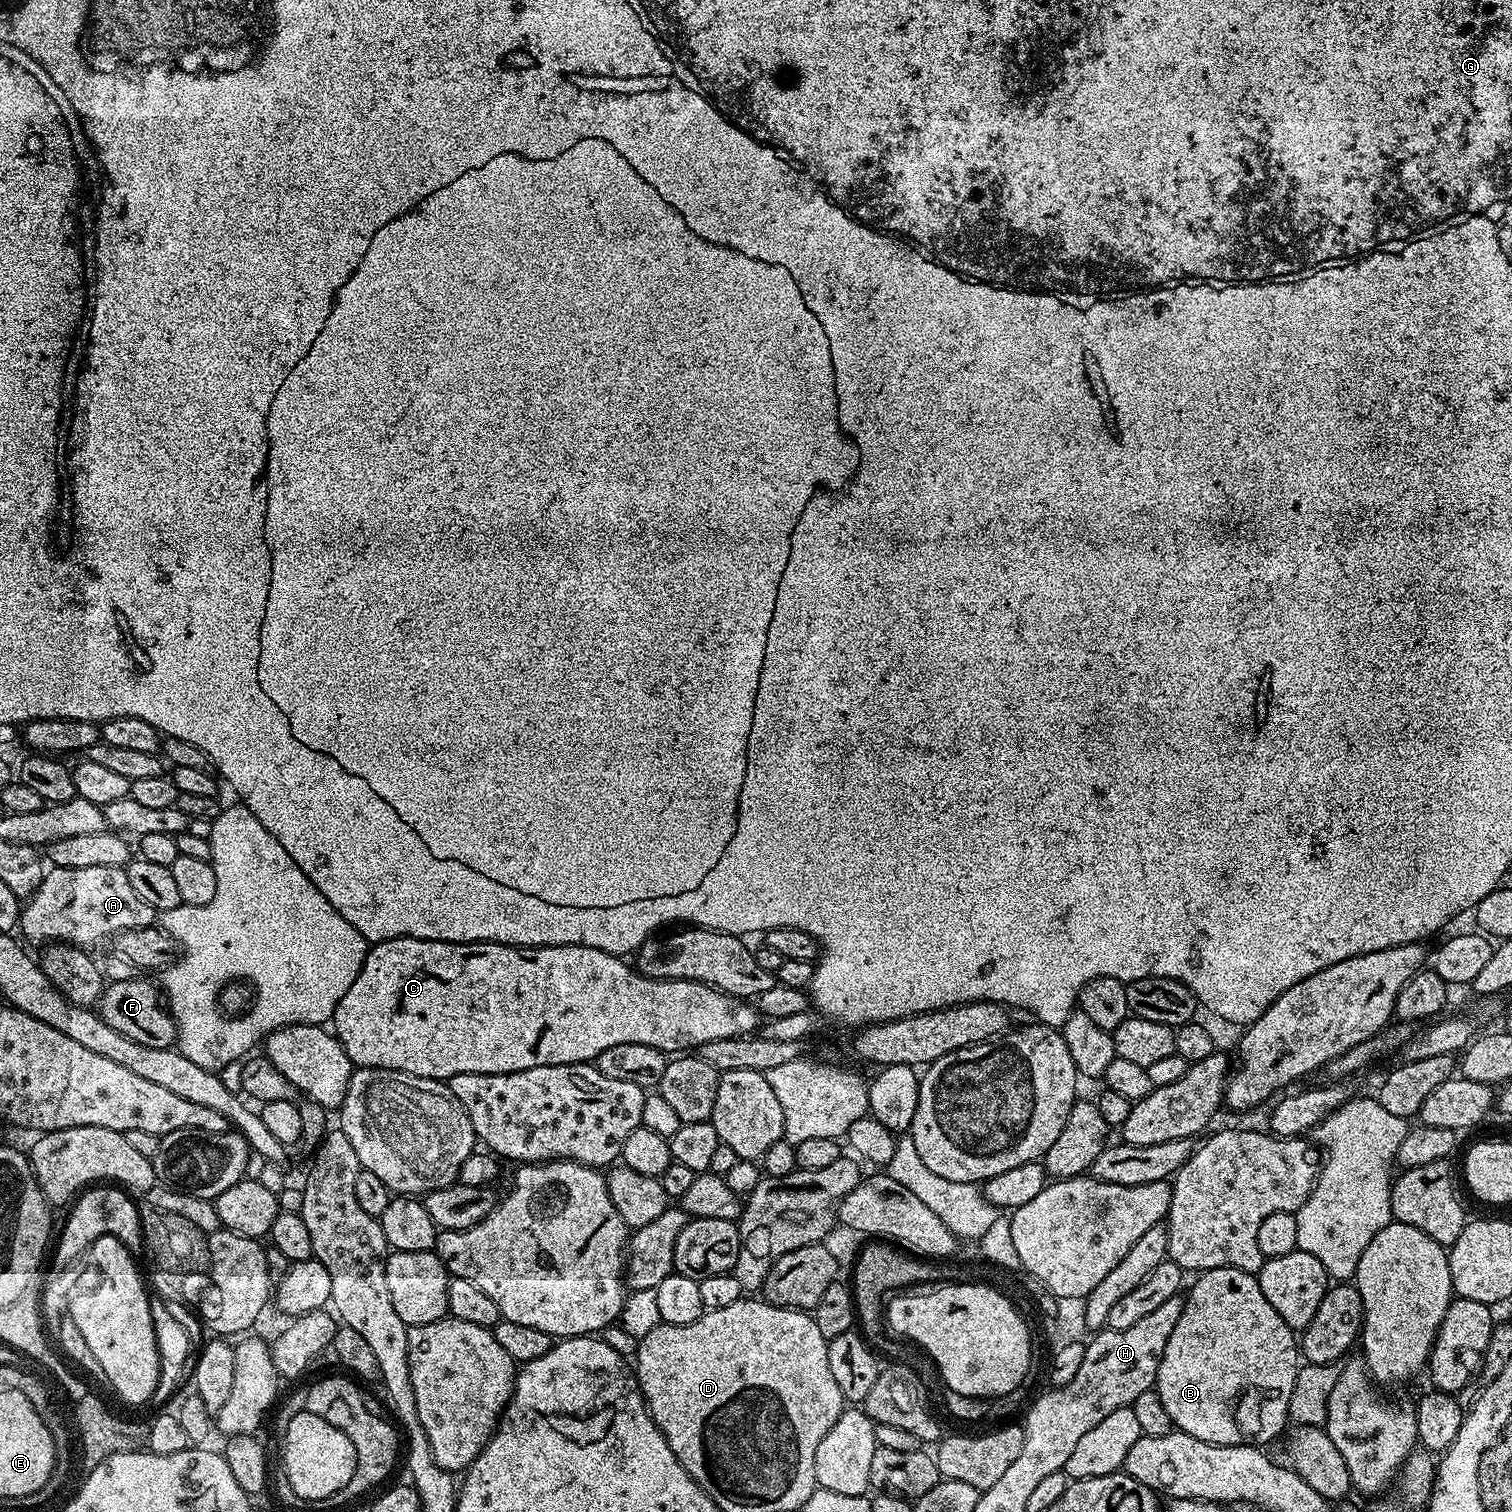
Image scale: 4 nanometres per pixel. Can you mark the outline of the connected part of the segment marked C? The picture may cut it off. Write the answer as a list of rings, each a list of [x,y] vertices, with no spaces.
[[[409,936],[381,940],[369,947],[362,970],[358,978],[354,978],[354,986],[342,994],[342,1002],[338,1002],[331,1023],[336,1024],[334,1035],[356,1068],[389,1068],[433,1082],[446,1082],[458,1074],[506,1074],[530,1070],[534,1066],[586,1064],[595,1061],[602,1050],[622,1046],[622,1042],[642,1042],[642,1046],[654,1046],[665,1054],[684,1054],[689,1050],[699,1050],[704,1043],[714,1042],[715,1039],[747,1037],[757,1031],[758,1013],[747,999],[727,996],[717,988],[693,980],[651,980],[648,976],[641,976],[635,967],[628,965],[627,968],[624,963],[619,956],[581,944],[526,948],[515,944],[451,944],[445,940],[419,940]]]

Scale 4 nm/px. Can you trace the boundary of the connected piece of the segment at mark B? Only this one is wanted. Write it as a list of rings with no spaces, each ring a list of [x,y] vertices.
[[[1210,1268],[1193,1280],[1196,1281],[1192,1289],[1184,1296],[1182,1318],[1178,1318],[1160,1359],[1154,1391],[1179,1431],[1222,1446],[1268,1446],[1280,1431],[1285,1431],[1284,1423],[1290,1420],[1290,1394],[1294,1394],[1294,1378],[1298,1378],[1302,1367],[1297,1333],[1266,1302],[1266,1294],[1262,1294],[1260,1281],[1253,1273],[1237,1268]]]

